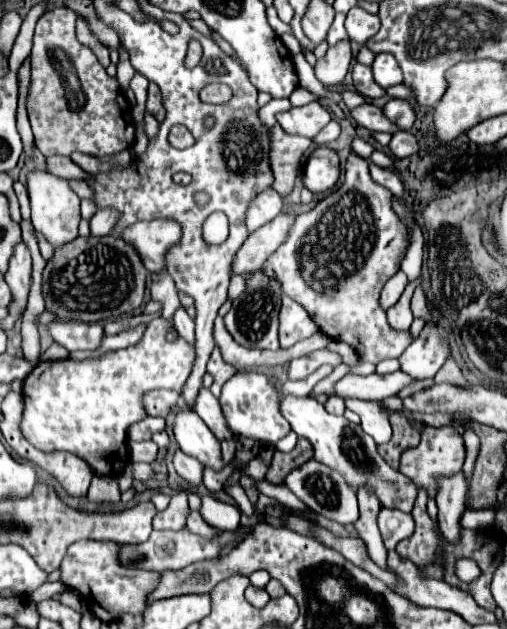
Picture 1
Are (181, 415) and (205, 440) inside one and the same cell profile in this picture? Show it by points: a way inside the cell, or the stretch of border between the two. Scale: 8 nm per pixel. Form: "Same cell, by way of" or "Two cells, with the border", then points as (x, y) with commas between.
Same cell, by way of (205, 437)

